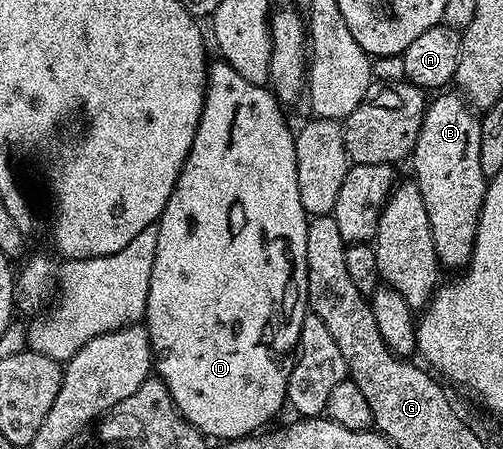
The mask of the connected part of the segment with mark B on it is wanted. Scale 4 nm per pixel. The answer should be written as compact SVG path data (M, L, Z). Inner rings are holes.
M442 91L428 101L423 126L411 153L412 179L423 194L435 254L442 265L464 269L473 254L473 243L481 207L485 201L487 178L479 166L481 121L478 113L456 91Z

